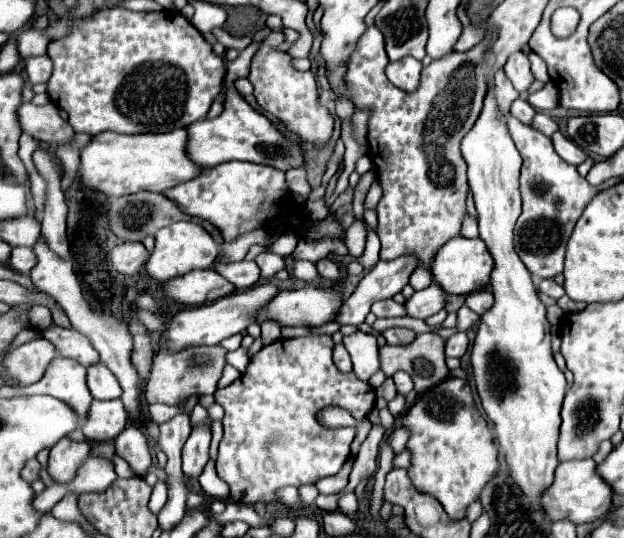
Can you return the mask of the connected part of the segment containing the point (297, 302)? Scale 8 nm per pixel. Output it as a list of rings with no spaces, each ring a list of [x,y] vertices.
[[[284,288],[268,304],[264,304],[264,308],[260,308],[256,314],[256,324],[272,320],[280,326],[320,326],[332,320],[340,304],[342,294],[336,288]]]

